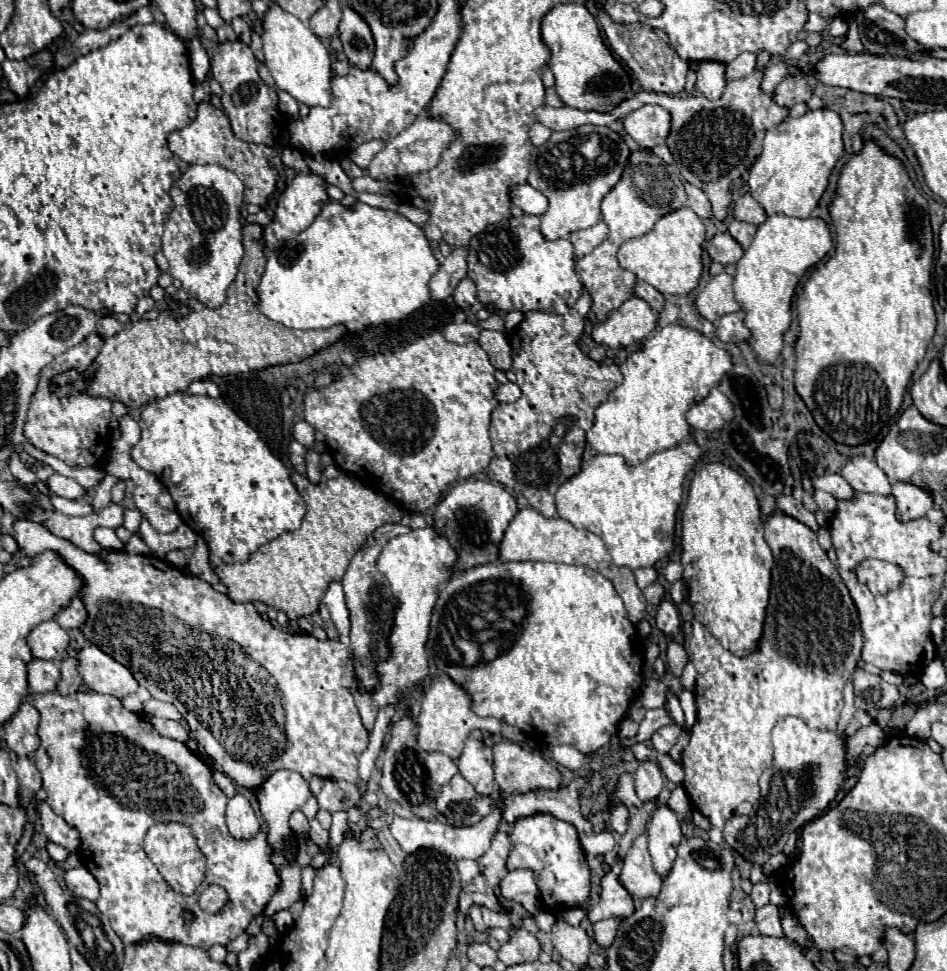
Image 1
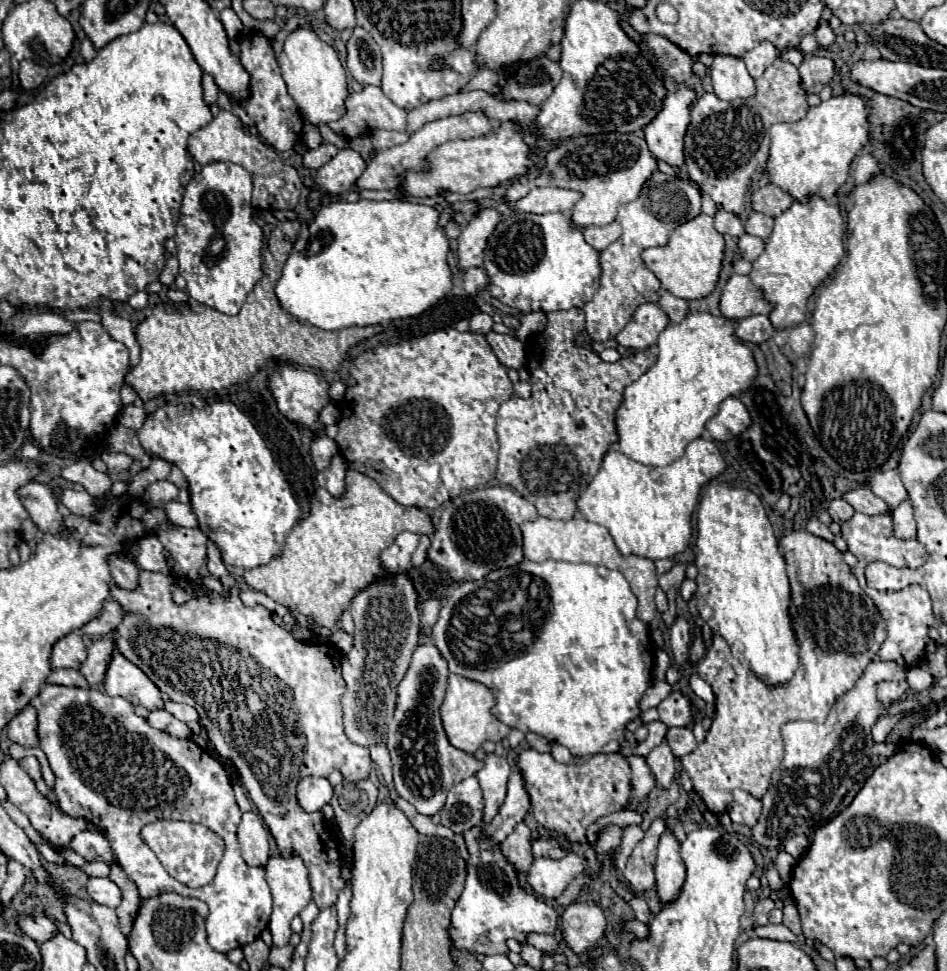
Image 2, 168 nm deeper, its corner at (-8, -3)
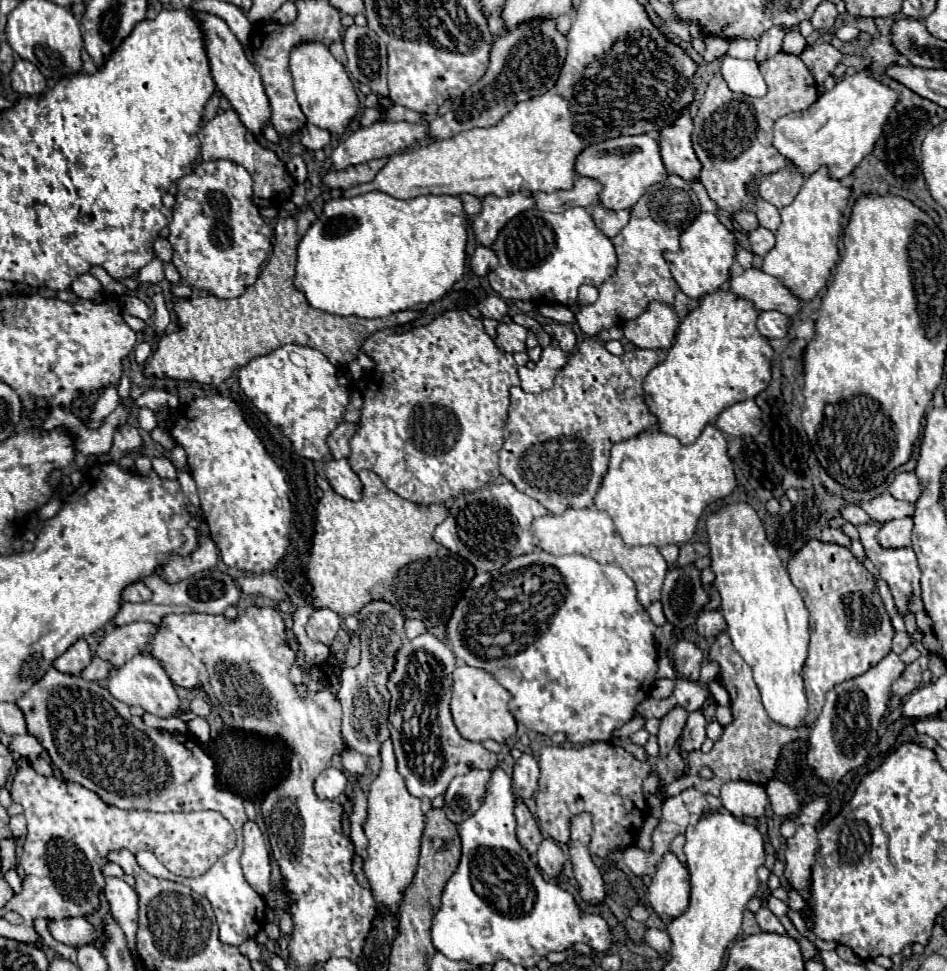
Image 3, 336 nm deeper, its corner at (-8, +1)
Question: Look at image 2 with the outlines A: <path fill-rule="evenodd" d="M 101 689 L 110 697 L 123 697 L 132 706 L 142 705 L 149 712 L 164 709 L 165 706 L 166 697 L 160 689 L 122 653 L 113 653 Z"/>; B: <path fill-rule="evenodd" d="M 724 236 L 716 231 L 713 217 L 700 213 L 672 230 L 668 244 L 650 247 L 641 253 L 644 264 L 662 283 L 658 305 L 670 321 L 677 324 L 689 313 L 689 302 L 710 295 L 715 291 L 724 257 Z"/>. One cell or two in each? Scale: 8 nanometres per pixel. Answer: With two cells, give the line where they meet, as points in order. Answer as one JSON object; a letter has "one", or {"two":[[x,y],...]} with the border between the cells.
{"A":"one","B":{"two":[[663,289],[666,288],[674,295],[689,301]]}}

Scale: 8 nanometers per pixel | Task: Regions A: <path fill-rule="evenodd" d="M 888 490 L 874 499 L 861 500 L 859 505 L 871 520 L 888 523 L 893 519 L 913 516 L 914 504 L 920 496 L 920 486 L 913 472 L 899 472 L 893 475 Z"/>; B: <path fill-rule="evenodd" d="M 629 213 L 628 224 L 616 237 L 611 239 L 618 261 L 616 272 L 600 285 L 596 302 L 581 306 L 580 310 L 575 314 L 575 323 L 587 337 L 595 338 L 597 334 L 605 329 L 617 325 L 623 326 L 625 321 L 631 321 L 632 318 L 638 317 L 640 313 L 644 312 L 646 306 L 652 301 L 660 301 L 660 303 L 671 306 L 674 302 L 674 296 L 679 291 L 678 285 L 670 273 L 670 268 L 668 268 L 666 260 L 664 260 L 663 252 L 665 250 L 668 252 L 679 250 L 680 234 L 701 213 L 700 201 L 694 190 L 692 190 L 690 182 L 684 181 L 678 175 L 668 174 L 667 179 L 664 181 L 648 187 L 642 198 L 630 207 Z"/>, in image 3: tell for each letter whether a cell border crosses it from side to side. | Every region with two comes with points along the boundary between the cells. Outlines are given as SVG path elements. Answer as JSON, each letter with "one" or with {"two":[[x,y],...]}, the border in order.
{"A":{"two":[[887,492],[898,499],[913,504]]},"B":"one"}

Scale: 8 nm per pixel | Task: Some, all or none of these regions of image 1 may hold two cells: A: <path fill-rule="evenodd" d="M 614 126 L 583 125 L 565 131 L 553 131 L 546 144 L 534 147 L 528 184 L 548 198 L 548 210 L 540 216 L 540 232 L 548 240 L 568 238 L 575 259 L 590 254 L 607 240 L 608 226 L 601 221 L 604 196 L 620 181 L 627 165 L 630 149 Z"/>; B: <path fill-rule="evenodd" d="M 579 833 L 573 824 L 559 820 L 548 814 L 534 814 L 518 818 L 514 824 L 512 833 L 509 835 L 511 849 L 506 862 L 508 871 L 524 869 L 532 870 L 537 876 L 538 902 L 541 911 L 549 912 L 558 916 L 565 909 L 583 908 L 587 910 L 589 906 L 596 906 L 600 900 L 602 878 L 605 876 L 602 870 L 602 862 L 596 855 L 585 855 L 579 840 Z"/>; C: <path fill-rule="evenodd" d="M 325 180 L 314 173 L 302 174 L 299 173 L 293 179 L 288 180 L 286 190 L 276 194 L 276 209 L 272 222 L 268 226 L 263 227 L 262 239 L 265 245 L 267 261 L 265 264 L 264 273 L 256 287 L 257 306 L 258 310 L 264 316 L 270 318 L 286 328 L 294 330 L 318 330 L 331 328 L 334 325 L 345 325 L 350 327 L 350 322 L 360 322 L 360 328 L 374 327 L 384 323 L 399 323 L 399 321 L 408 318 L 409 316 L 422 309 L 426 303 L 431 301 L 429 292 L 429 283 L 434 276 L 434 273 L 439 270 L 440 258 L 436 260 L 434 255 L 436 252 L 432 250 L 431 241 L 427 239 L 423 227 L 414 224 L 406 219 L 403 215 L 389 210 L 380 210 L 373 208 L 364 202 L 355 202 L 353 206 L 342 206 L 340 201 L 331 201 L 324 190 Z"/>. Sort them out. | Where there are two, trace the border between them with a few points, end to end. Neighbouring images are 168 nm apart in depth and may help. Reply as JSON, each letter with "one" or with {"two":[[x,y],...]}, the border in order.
{"A":{"two":[[600,221],[598,220],[589,227],[577,229],[568,237]]},"B":{"two":[[585,855],[585,861],[590,873],[590,893],[587,903],[582,907]]},"C":{"two":[[330,201],[304,229],[280,246],[267,250]]}}

